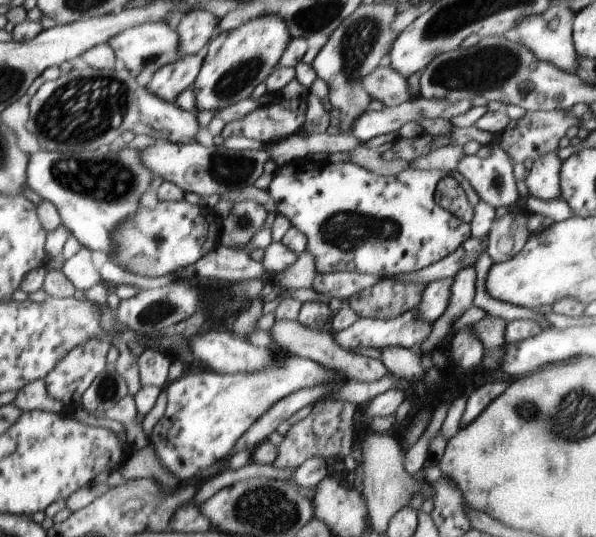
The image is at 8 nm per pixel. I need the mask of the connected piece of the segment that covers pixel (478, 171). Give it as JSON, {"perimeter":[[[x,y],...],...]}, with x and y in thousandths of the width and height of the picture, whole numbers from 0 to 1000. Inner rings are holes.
{"perimeter":[[[826,248],[819,274],[822,287],[815,294],[795,287],[775,292],[765,307],[765,324],[773,333],[784,330],[805,371],[824,387],[846,385],[854,393],[872,369],[859,328],[857,296],[839,274],[836,248]]]}

